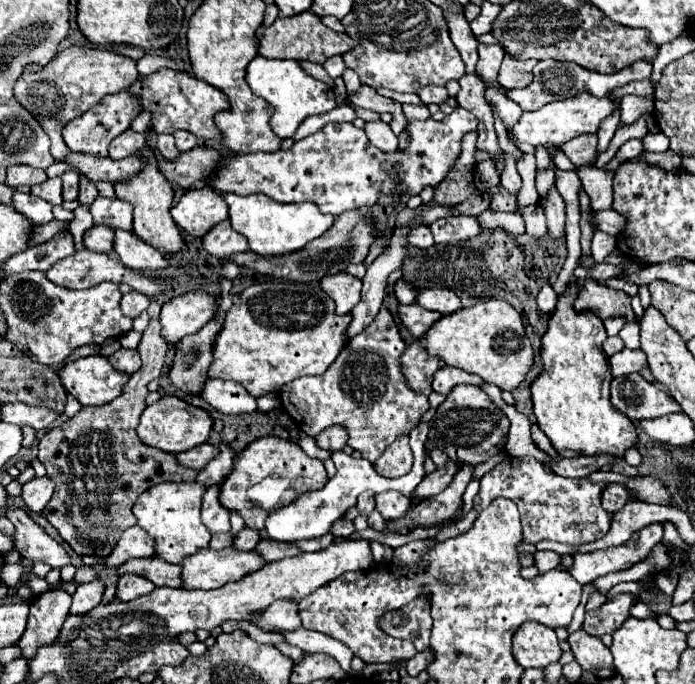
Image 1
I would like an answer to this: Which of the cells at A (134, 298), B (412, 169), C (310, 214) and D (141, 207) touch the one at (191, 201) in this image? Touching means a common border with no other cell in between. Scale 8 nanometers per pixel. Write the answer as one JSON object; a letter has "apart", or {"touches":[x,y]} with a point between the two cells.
{"A":"apart","B":{"touches":[213,188]},"C":{"touches":[227,205]},"D":{"touches":[175,222]}}

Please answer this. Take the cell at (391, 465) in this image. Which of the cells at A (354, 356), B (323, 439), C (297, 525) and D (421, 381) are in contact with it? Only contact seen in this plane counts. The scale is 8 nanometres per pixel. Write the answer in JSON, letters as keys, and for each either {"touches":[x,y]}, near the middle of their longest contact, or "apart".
{"A":{"touches":[389,445]},"B":"apart","C":{"touches":[399,475]},"D":"apart"}

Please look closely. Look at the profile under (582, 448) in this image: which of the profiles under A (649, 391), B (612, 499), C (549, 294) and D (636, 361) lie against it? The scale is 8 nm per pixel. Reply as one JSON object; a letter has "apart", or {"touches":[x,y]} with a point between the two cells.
{"A":{"touches":[615,408]},"B":"apart","C":{"touches":[555,303]},"D":{"touches":[610,368]}}

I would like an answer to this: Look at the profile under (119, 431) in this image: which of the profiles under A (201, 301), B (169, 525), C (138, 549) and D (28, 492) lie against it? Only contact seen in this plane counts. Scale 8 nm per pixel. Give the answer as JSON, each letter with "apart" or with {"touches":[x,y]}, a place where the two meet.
{"A":{"touches":[161,335]},"B":{"touches":[149,489]},"C":{"touches":[119,539]},"D":{"touches":[52,492]}}

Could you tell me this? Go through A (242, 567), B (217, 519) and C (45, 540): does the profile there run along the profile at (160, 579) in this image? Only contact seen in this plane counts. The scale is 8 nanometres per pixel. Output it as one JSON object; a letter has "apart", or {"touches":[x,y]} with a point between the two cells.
{"A":{"touches":[180,575]},"B":"apart","C":"apart"}

